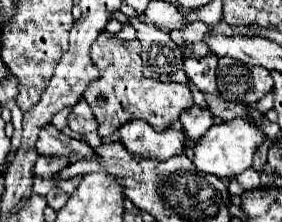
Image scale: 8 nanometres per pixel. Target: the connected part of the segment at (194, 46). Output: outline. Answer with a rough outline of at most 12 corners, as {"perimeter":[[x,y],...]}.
{"perimeter":[[196,21],[170,36],[183,55],[210,56],[208,26]]}

